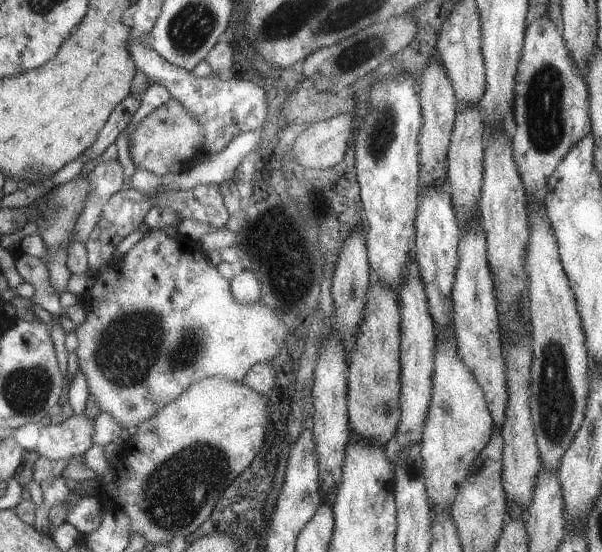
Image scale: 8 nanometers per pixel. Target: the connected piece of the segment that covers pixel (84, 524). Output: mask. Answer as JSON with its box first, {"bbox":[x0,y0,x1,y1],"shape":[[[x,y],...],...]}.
{"bbox":[66,496,103,536],"shape":[[[84,496],[73,503],[67,514],[66,522],[85,536],[100,524],[103,511],[102,499],[96,499],[94,496]]]}

